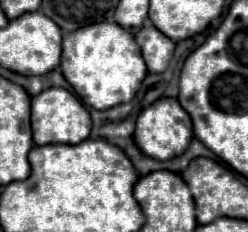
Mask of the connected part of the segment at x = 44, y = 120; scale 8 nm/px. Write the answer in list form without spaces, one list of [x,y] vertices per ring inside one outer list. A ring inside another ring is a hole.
[[[48,88],[32,98],[32,134],[36,144],[78,144],[90,136],[90,126],[88,110],[64,88]]]

